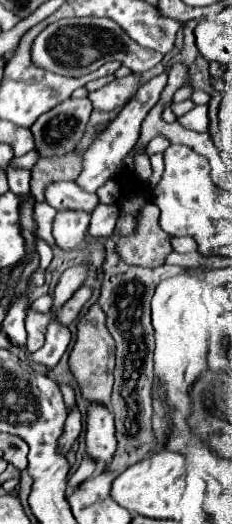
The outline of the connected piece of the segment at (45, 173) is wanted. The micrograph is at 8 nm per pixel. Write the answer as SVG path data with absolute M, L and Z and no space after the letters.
M75 151L65 157L43 157L31 169L31 189L37 201L45 201L43 191L47 189L47 185L57 181L75 181L80 173L81 157Z

